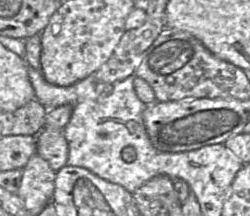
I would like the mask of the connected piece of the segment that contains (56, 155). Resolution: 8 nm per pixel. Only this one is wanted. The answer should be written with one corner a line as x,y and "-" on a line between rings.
42,129
36,136
36,147
55,173
67,165
69,148
63,130

